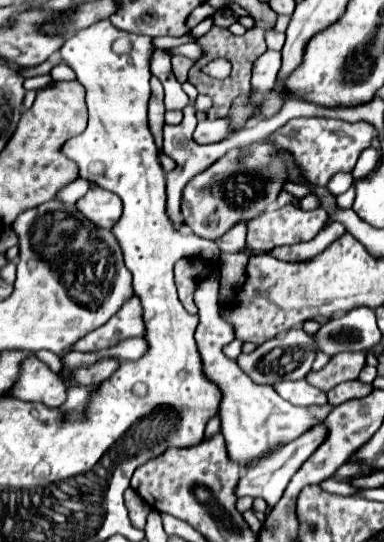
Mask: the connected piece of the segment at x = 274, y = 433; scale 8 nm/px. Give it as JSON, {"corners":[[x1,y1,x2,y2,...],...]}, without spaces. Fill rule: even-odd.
{"corners":[[215,265,209,275,199,282,194,300,198,308,199,323,196,329,196,343,202,355,204,371,208,379,212,379,220,391,222,391,222,403,218,417,222,421,222,435,226,439,228,457,238,463,240,467,248,467,256,461,266,459,270,453,278,451,292,439,300,437,304,431,308,431,312,425,320,423,324,415,332,409,330,405,324,407,296,407,288,403,286,399,280,399,276,389,272,385,256,385,232,359,228,359,222,353,222,347,230,343,232,327,220,319,218,313,218,292,220,283,220,270]]}

